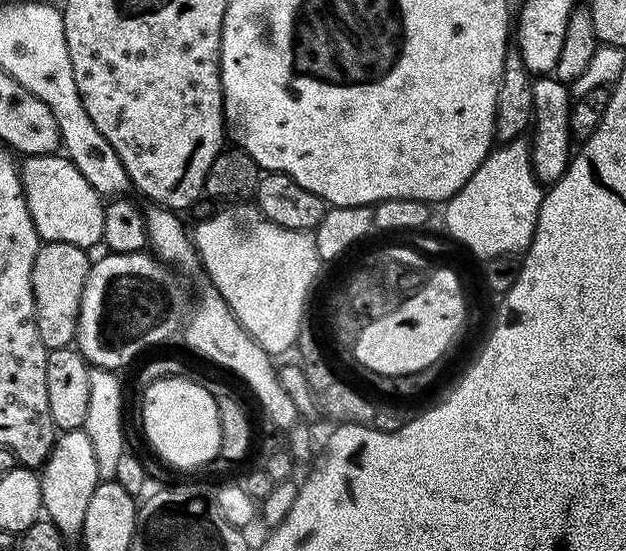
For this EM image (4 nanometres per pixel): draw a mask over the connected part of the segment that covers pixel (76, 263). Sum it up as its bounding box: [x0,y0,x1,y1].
[31,241,91,352]

